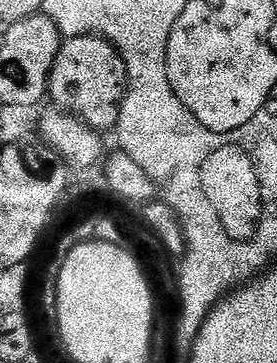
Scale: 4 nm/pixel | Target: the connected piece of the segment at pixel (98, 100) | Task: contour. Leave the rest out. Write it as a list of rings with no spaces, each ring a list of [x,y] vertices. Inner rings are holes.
[[[88,34],[62,41],[59,56],[55,56],[55,64],[51,68],[48,97],[52,105],[63,110],[65,114],[73,115],[95,131],[106,132],[105,130],[112,131],[117,125],[128,85],[129,77],[125,61],[119,56],[117,49],[106,38]]]

